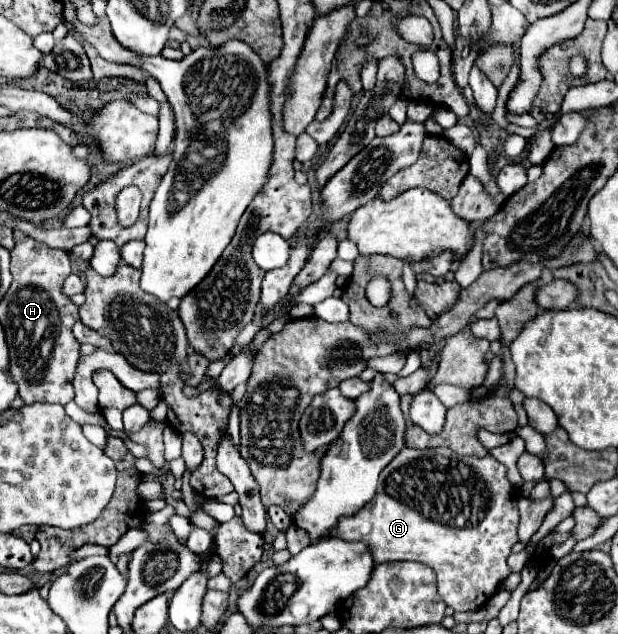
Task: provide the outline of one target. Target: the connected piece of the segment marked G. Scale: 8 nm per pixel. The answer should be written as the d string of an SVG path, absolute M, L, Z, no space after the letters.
M403 448L379 476L377 496L361 512L341 518L331 536L341 536L347 542L365 542L371 546L375 564L397 560L423 562L435 570L439 596L449 608L457 612L479 610L511 574L507 556L519 542L519 498L519 488L507 480L507 468L493 456L459 456L449 448Z

